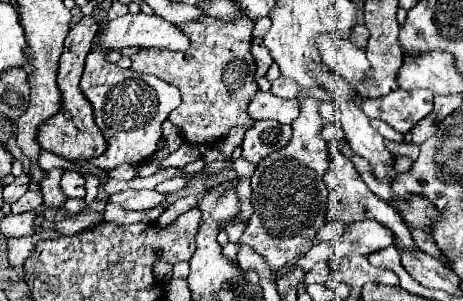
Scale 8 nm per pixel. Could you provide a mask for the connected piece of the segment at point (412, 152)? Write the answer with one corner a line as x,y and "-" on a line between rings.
384,140
385,147
391,153
398,153
403,156
411,158
411,160
417,160
420,152
419,145
414,143
395,143
389,140

